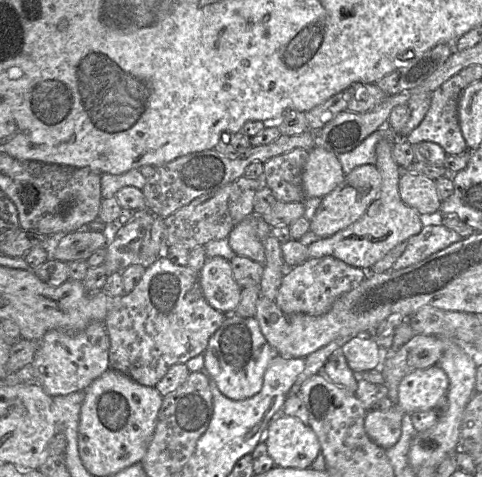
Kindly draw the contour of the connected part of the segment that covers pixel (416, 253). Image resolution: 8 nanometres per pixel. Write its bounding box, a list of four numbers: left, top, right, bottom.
[392,224,462,270]

